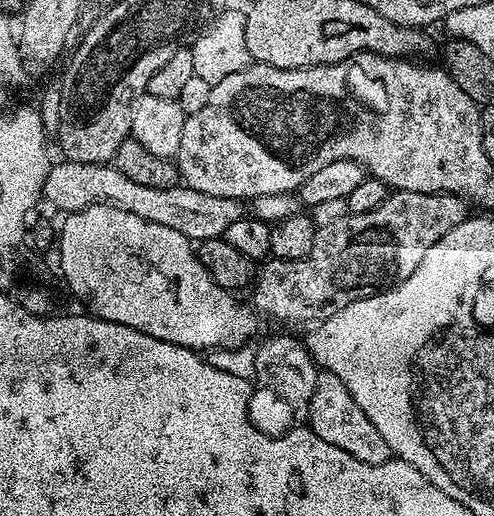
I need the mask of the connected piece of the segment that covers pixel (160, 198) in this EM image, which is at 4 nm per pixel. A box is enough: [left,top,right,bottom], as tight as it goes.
[42,160,244,244]

